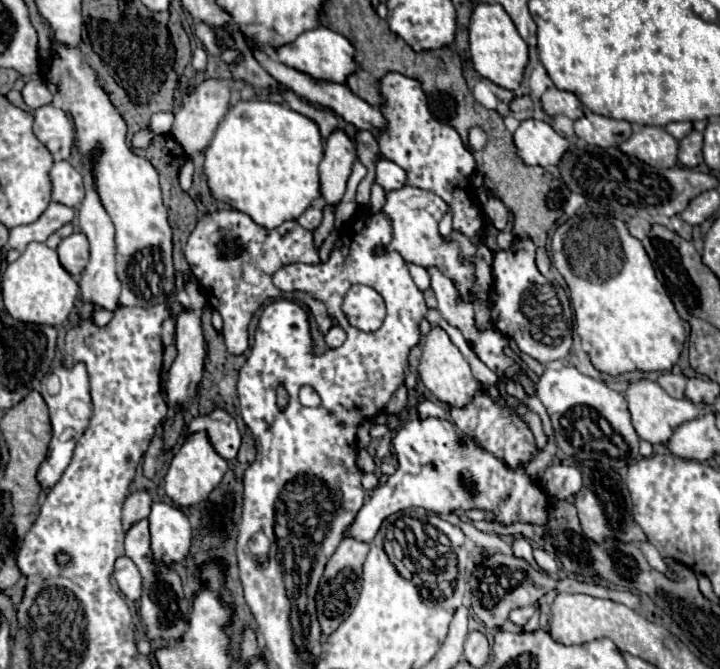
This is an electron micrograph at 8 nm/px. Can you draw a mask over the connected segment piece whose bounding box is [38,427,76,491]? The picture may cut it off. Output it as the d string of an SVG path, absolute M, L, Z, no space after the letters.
M56 427L56 433L54 433L50 449L48 449L48 457L42 461L42 465L38 469L38 481L42 485L42 491L50 491L60 481L62 473L70 465L72 451L76 445L74 437L68 441L60 441L58 431L60 431L60 427Z

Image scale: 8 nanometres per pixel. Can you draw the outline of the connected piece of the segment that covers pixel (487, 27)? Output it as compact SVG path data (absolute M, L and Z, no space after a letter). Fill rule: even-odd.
M478 3L470 17L470 53L474 69L504 89L516 89L522 81L524 67L528 63L528 47L518 35L512 19L498 3Z

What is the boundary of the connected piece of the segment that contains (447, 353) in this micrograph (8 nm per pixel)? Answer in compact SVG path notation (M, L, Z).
M432 325L430 333L422 341L422 355L420 355L418 373L420 373L420 379L426 385L426 389L436 399L440 399L440 401L444 401L448 405L462 407L478 391L478 381L472 377L468 361L462 357L462 353L458 351L458 347L450 341L448 333L442 327L438 327L438 325Z

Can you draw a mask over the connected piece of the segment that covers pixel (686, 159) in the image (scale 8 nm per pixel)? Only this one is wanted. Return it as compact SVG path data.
M690 131L686 137L678 141L678 161L684 167L698 167L702 159L702 133Z

